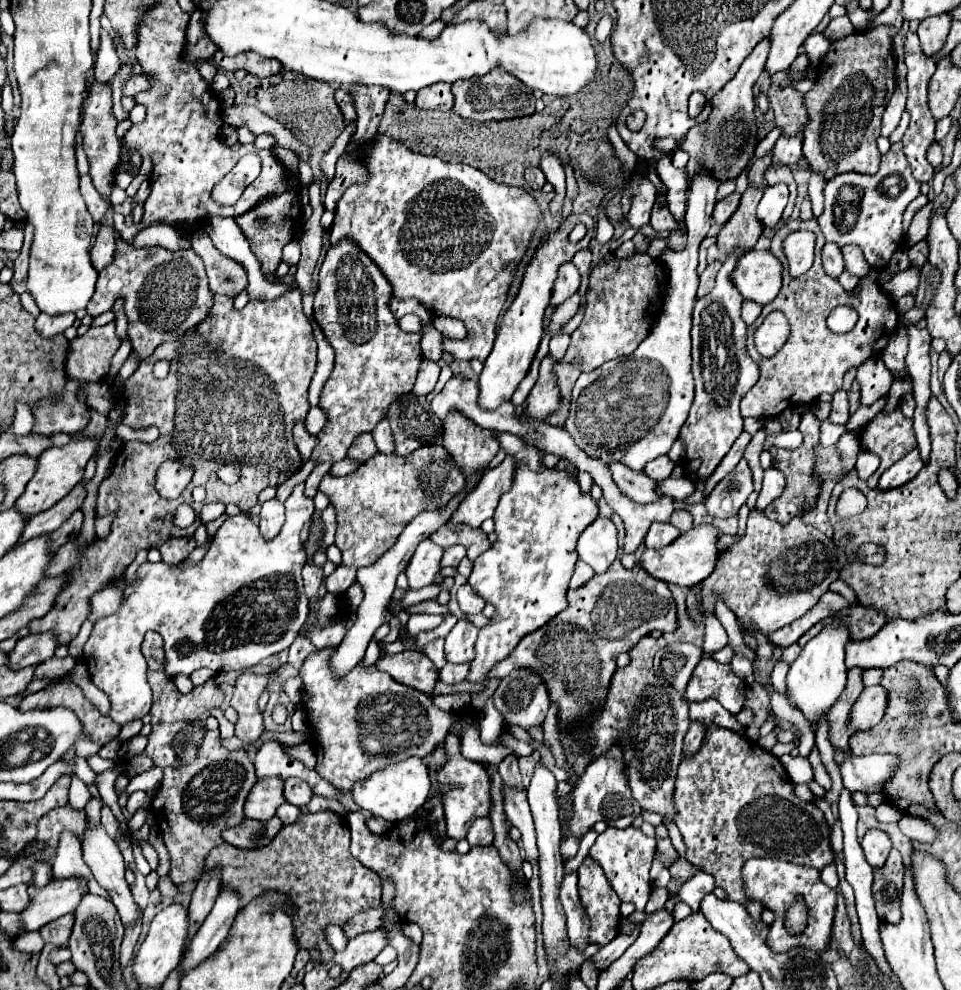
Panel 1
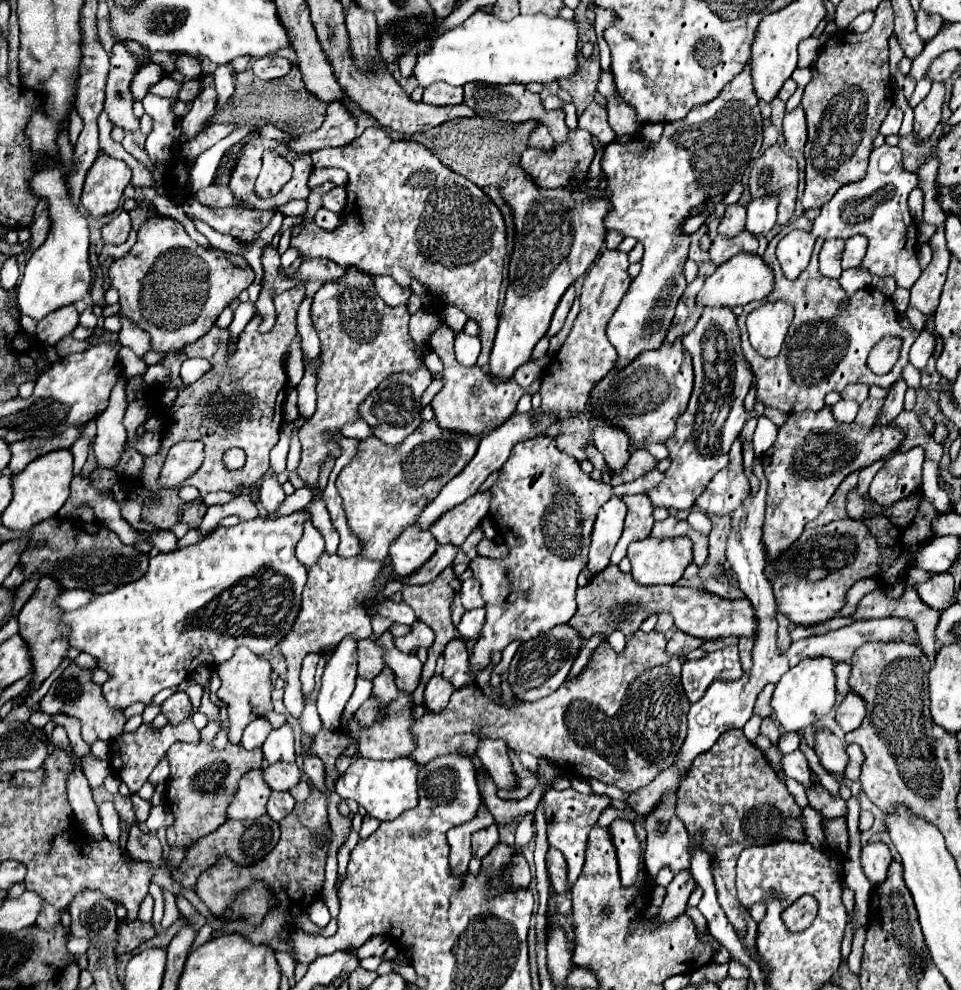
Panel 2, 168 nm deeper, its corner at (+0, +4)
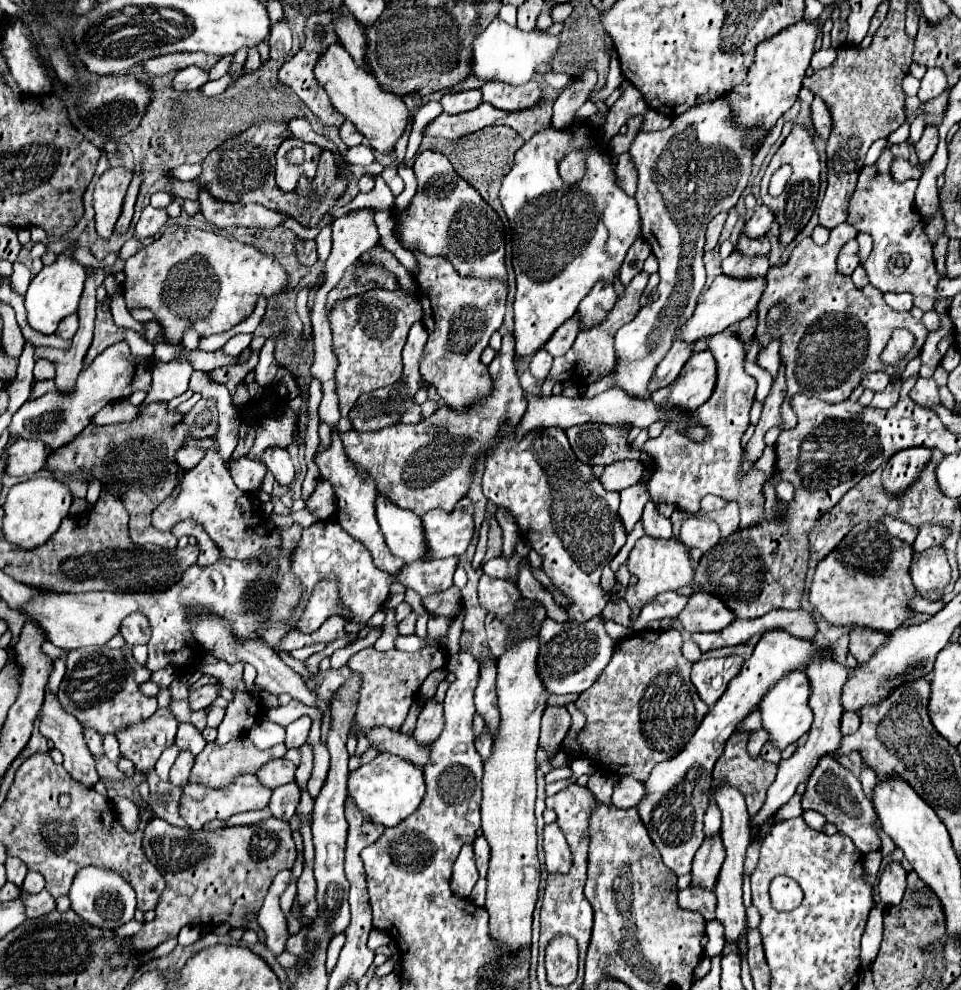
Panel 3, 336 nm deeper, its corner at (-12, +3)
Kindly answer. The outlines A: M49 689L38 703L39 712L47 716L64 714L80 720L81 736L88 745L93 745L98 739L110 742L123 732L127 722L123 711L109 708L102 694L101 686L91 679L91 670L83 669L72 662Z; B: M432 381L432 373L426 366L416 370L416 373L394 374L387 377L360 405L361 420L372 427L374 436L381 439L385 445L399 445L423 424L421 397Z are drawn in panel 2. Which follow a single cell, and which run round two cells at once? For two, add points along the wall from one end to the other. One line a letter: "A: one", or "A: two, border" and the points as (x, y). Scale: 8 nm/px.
A: one
B: one

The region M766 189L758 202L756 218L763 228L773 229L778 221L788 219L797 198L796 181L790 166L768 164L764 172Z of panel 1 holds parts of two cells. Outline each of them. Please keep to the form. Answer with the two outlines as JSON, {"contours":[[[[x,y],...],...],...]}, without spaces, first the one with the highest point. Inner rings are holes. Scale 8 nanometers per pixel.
{"contours":[[[[771,162],[768,164],[766,172],[764,172],[764,179],[765,184],[767,185],[783,182],[786,184],[786,186],[788,186],[789,198],[781,218],[785,220],[790,218],[794,210],[794,204],[797,198],[797,184],[792,171],[790,170],[790,166],[779,165],[775,164],[775,162]]],[[[785,183],[767,185],[756,208],[756,218],[763,228],[773,229],[787,205],[789,189]]]]}

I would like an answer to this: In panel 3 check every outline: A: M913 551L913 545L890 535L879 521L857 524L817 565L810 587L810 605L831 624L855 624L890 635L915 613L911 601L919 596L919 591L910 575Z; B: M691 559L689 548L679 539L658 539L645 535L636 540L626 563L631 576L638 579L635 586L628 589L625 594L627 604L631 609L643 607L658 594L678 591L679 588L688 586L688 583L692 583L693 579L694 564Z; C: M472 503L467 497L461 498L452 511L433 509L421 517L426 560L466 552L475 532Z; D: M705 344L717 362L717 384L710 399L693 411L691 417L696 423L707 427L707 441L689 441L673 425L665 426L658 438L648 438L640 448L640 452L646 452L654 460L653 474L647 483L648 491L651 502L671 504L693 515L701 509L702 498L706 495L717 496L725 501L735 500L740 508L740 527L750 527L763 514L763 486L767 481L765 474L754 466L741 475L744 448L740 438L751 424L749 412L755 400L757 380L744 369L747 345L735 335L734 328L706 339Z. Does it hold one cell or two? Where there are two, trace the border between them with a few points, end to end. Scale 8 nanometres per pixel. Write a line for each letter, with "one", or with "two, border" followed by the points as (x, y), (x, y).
A: one
B: one
C: one
D: one

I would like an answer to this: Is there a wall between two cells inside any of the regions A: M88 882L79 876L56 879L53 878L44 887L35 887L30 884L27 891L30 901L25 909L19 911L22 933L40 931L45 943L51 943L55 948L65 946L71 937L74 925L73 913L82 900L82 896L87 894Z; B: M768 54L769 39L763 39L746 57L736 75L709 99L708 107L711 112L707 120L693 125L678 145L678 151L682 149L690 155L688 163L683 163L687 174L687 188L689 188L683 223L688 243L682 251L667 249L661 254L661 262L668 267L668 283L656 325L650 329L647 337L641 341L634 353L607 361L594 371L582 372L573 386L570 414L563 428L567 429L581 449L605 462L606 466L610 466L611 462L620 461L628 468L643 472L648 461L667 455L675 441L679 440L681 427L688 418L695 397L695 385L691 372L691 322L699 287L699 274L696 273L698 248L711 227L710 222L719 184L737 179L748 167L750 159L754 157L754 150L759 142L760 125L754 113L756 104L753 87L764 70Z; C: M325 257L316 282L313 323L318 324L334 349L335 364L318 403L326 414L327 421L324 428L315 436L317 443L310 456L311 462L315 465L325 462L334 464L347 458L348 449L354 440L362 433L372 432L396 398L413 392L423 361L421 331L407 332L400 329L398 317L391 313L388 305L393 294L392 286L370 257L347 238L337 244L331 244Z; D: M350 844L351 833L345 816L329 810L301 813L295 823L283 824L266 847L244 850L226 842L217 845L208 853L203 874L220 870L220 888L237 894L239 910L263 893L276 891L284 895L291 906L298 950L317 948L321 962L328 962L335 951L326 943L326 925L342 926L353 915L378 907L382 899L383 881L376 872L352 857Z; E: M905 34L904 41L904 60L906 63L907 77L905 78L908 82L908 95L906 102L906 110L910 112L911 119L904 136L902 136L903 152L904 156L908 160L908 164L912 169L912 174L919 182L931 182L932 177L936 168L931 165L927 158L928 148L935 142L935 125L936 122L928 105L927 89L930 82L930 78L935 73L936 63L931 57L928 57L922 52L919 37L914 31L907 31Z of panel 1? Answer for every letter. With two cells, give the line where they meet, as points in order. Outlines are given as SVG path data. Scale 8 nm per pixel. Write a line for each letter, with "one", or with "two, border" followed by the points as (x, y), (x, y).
A: two, border (72, 914), (66, 913), (58, 916), (48, 921), (39, 930)
B: two, border (719, 183), (704, 169), (700, 169), (692, 177), (690, 188)
C: one
D: one
E: one

